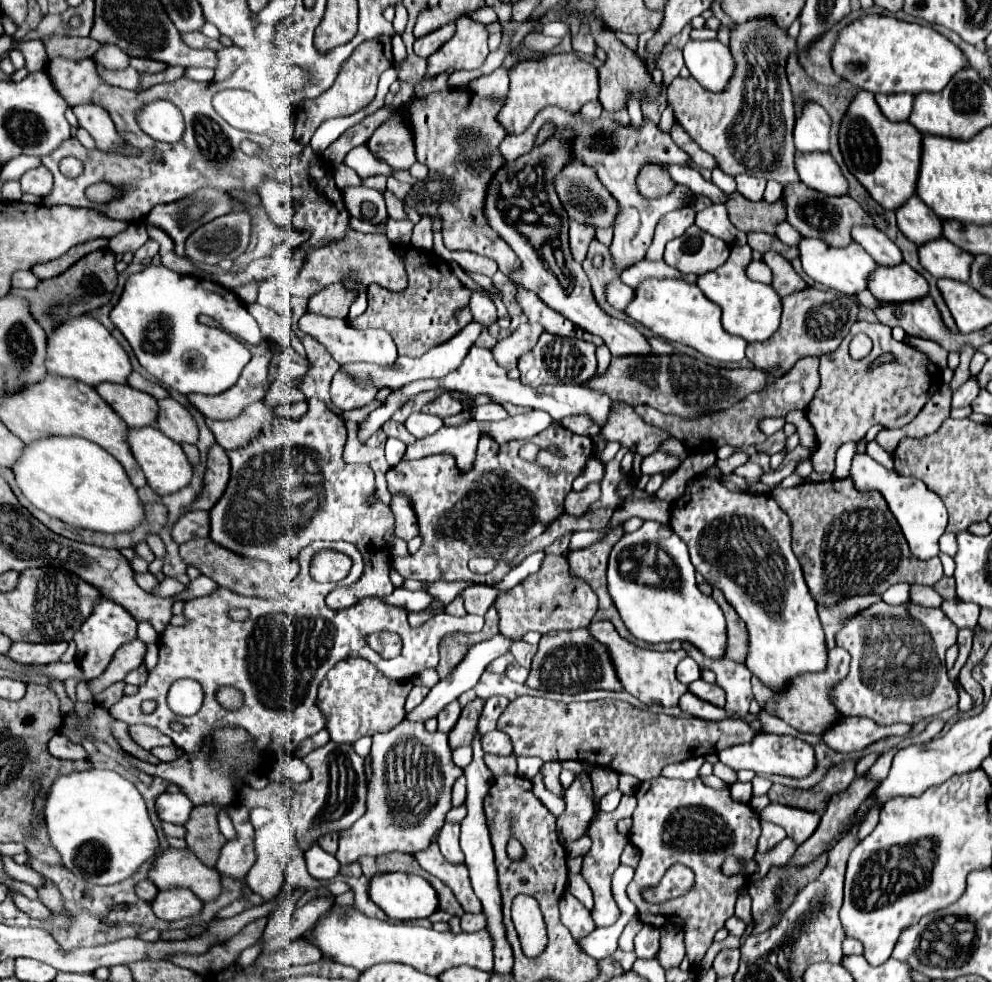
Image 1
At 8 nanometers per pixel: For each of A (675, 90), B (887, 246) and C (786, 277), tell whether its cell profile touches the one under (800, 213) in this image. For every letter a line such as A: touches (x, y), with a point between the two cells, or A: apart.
A: touches (791, 183)
B: touches (858, 225)
C: apart

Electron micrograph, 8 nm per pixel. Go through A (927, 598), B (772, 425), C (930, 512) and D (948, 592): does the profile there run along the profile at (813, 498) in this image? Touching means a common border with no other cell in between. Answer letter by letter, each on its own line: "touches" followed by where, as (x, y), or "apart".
A: touches (921, 584)
B: apart
C: touches (894, 517)
D: touches (938, 580)

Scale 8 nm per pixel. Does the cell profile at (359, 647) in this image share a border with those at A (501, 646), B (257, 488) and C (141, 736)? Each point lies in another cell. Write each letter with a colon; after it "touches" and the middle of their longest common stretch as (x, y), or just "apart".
A: touches (465, 654)
B: touches (336, 586)
C: touches (155, 728)

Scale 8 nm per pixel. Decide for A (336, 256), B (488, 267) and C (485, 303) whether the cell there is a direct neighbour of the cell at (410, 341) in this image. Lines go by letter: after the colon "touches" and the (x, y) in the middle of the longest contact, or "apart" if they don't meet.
A: touches (405, 272)
B: touches (443, 258)
C: touches (469, 307)

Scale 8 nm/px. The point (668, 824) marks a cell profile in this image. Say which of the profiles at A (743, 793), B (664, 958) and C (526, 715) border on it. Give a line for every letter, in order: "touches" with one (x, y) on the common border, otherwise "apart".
A: touches (737, 799)
B: touches (683, 935)
C: touches (650, 778)

